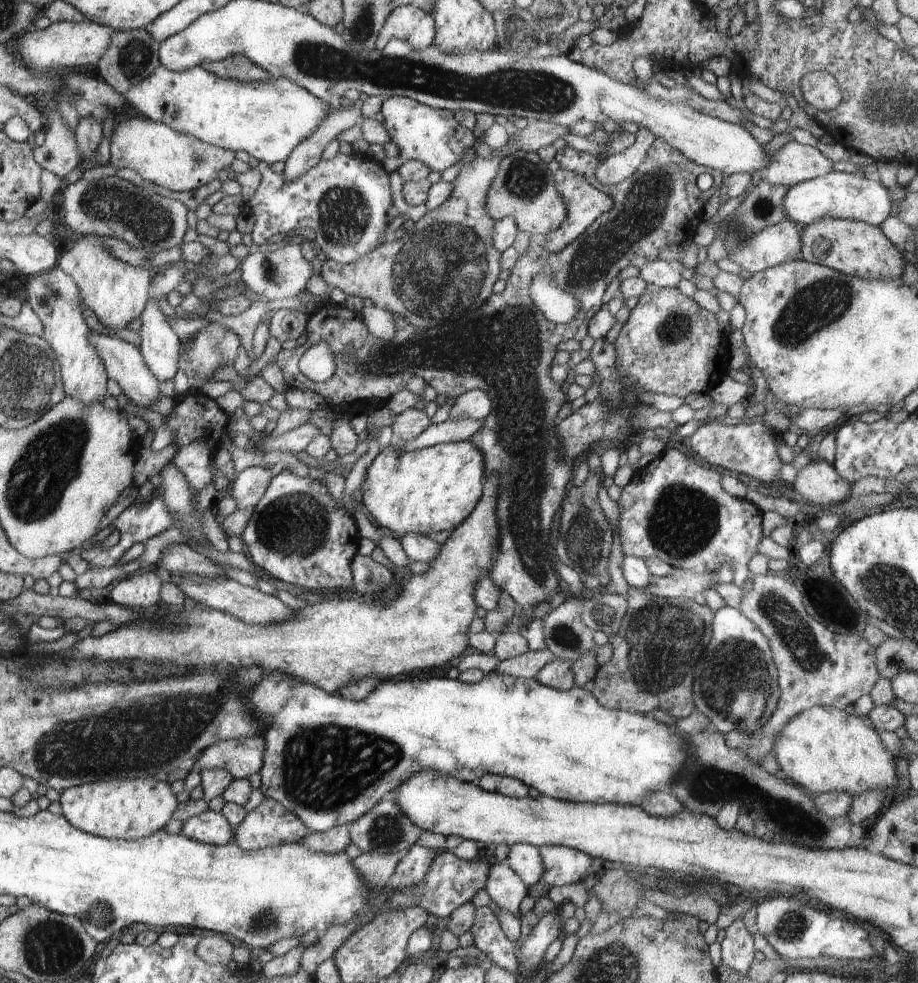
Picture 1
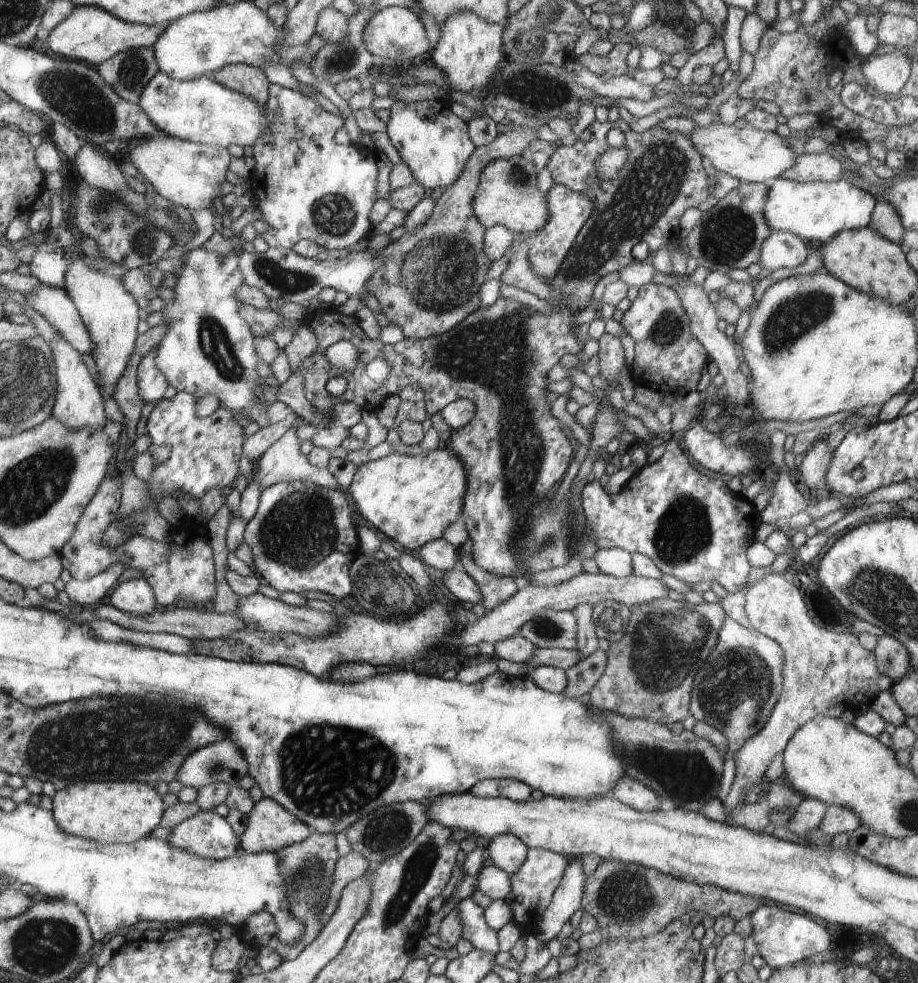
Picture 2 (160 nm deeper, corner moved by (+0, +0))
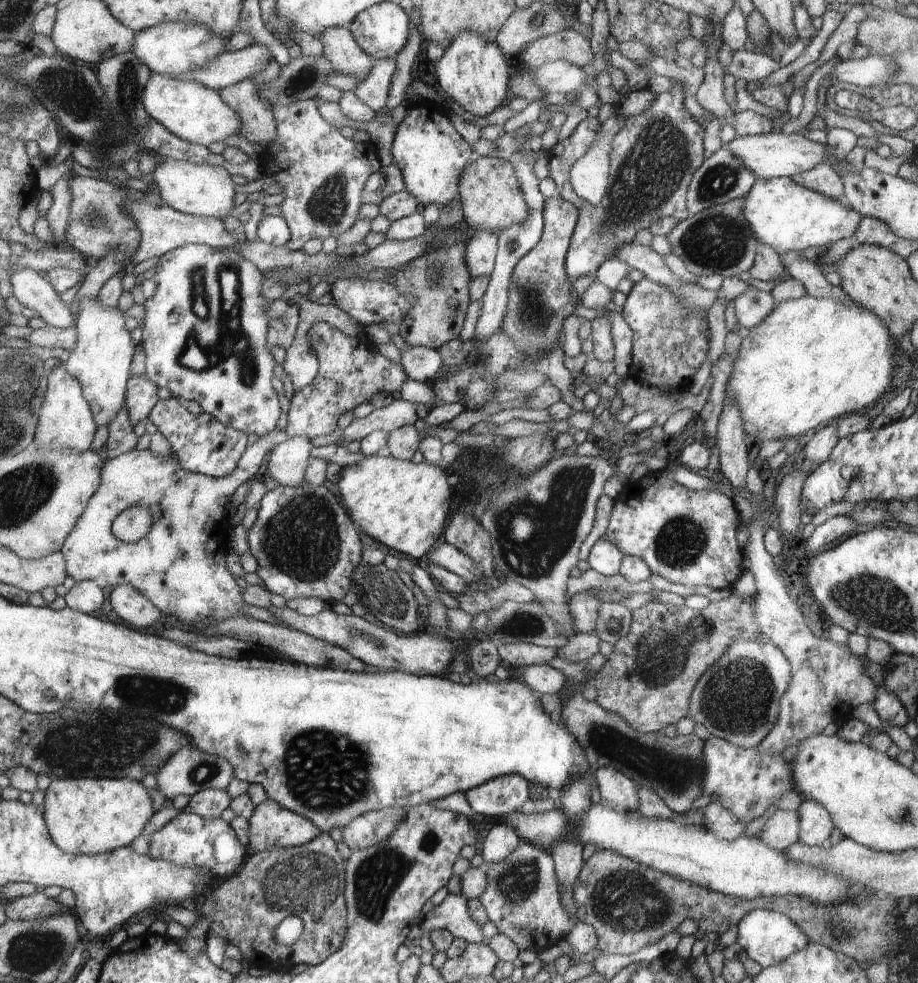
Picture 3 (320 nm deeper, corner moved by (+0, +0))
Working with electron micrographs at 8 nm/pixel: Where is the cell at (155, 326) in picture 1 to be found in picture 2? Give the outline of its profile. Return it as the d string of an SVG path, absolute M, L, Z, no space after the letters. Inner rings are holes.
M154 346L142 358L136 374L140 396L146 403L158 402L163 398L165 390L169 386L169 381L156 364L156 356L158 356L158 346Z

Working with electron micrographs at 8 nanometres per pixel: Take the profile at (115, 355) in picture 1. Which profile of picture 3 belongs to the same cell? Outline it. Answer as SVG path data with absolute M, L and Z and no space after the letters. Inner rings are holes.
M20 268L9 274L13 286L13 296L24 307L37 312L50 327L76 327L76 318L70 310L70 304L60 300L62 293L56 292L46 278L32 268Z

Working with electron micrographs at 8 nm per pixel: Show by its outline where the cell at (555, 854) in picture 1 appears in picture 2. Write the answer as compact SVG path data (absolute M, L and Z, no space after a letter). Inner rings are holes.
M530 848L520 870L516 874L510 874L512 890L510 890L510 898L506 898L504 902L508 904L512 918L522 934L536 936L538 922L542 920L542 914L552 901L556 888L560 886L566 868L570 868L568 864L570 864L570 858L564 854L556 854L542 848Z

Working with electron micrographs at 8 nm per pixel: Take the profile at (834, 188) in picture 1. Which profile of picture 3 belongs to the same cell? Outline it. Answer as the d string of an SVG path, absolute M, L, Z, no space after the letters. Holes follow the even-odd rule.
M790 177L759 178L744 198L742 216L746 218L754 238L761 245L772 246L780 256L788 250L801 252L811 246L826 249L833 243L854 235L864 218L846 206L846 202L799 186Z

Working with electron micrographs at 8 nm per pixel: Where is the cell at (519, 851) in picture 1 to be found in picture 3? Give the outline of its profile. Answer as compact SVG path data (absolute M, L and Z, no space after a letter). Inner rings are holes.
M495 821L488 832L483 834L479 853L485 863L496 863L506 859L520 844L521 837L506 823Z

